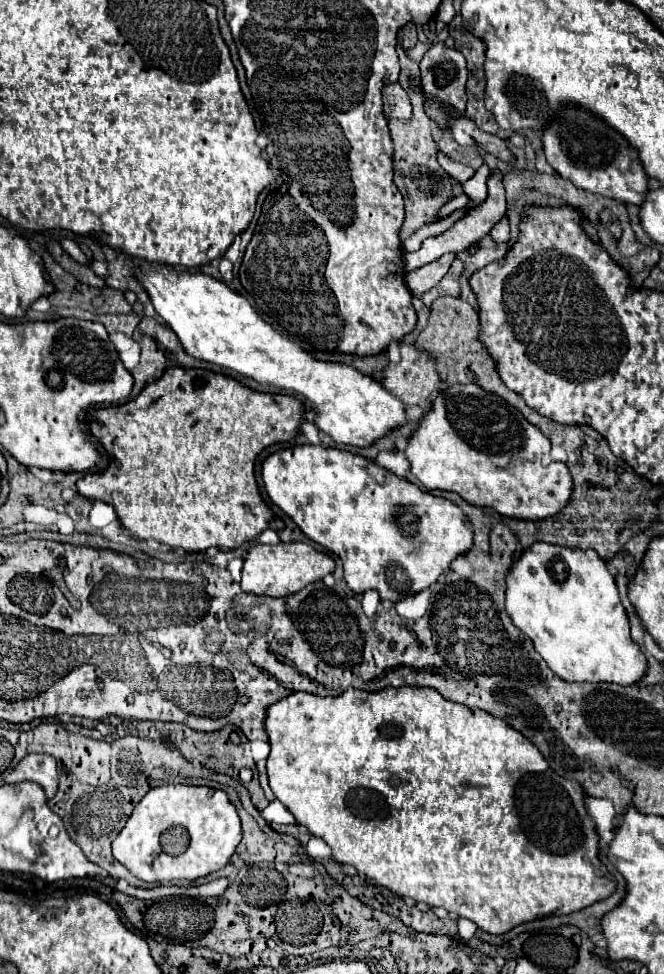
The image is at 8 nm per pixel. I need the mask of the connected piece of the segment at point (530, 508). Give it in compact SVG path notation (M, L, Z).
M459 384L459 386L449 386L445 388L433 402L433 410L431 414L425 414L417 432L413 432L407 448L405 448L405 456L407 460L411 462L411 474L415 478L421 480L421 484L427 488L427 490L447 490L447 492L455 492L459 494L465 502L473 504L473 506L479 506L479 508L493 508L497 514L501 516L507 516L507 518L517 518L517 520L543 520L543 518L551 518L555 516L557 512L561 512L569 500L571 500L571 494L573 494L573 478L569 474L569 468L565 466L565 462L555 462L555 460L549 460L549 452L551 452L551 442L549 438L537 430L533 424L529 424L523 414L519 414L511 404L507 404L503 398L499 398L497 394L491 394L487 390L479 390L479 386L475 384Z

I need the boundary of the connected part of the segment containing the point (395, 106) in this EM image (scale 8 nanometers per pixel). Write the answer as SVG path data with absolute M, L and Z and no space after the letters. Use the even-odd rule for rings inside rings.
M399 82L383 86L383 112L387 118L411 120L413 108L411 108L407 92L401 88Z

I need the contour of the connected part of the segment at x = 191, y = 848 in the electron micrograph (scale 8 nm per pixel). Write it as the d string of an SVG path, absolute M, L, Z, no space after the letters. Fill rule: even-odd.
M167 784L149 790L133 808L125 828L113 840L113 856L145 882L197 880L229 862L241 842L241 822L223 790Z

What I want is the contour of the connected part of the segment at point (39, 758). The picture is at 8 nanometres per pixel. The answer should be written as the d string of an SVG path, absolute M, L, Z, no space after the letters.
M27 754L5 778L7 784L17 784L23 780L33 780L41 784L47 798L53 798L59 786L59 772L55 758L49 754Z

